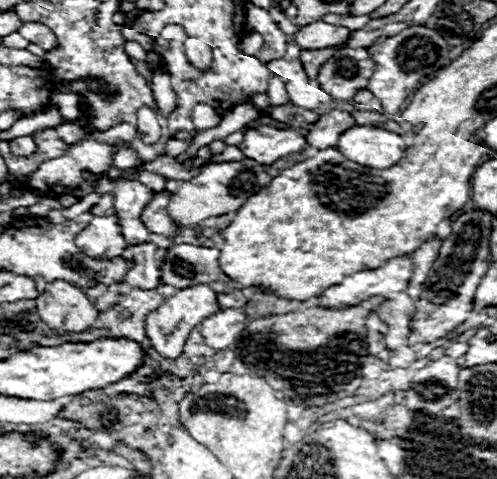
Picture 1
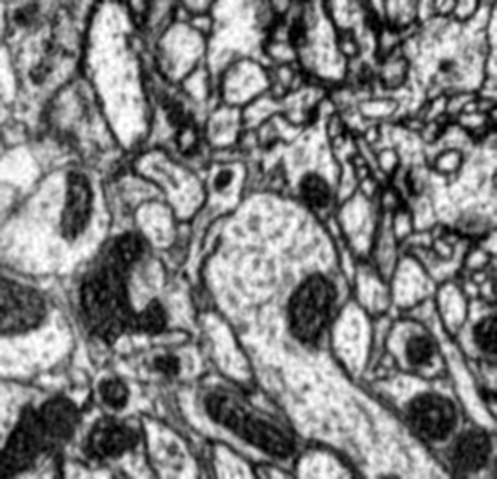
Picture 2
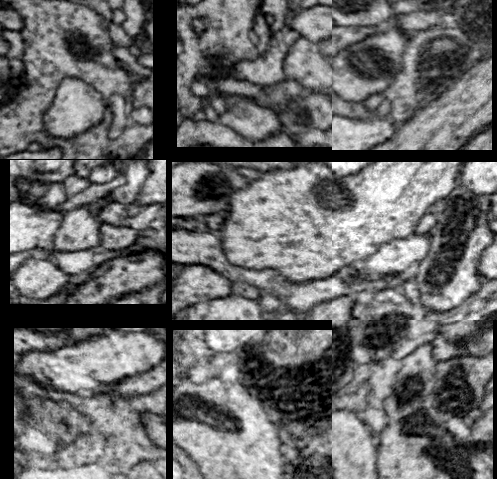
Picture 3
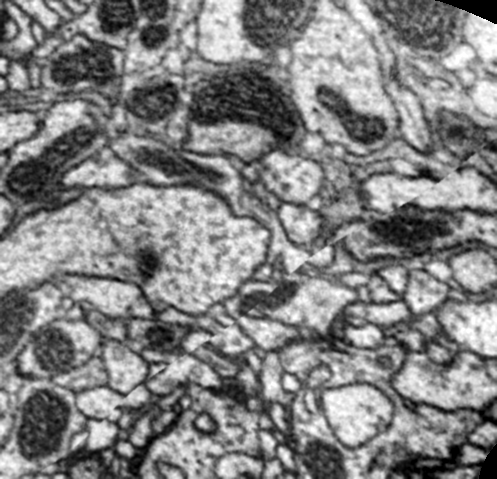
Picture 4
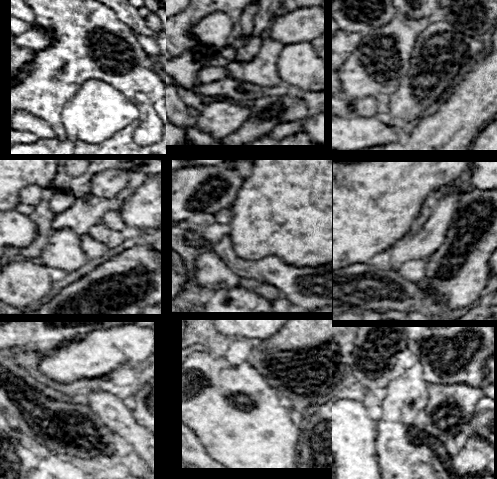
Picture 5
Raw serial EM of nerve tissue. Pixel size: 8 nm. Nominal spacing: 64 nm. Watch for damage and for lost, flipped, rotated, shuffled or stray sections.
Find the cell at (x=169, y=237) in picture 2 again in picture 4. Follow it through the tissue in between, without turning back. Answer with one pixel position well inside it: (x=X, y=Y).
(x=294, y=179)

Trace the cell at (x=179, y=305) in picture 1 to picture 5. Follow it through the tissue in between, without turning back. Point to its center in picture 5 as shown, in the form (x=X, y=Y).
(x=211, y=273)

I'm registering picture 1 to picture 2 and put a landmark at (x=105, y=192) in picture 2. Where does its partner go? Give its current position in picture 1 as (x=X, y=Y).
(x=201, y=381)

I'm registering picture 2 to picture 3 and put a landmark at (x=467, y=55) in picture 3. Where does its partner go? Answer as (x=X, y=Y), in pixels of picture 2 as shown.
(x=436, y=438)

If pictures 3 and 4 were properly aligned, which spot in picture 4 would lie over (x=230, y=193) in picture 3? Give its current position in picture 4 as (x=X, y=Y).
(x=237, y=299)

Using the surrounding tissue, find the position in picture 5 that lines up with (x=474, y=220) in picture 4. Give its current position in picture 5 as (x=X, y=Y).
(x=43, y=339)

